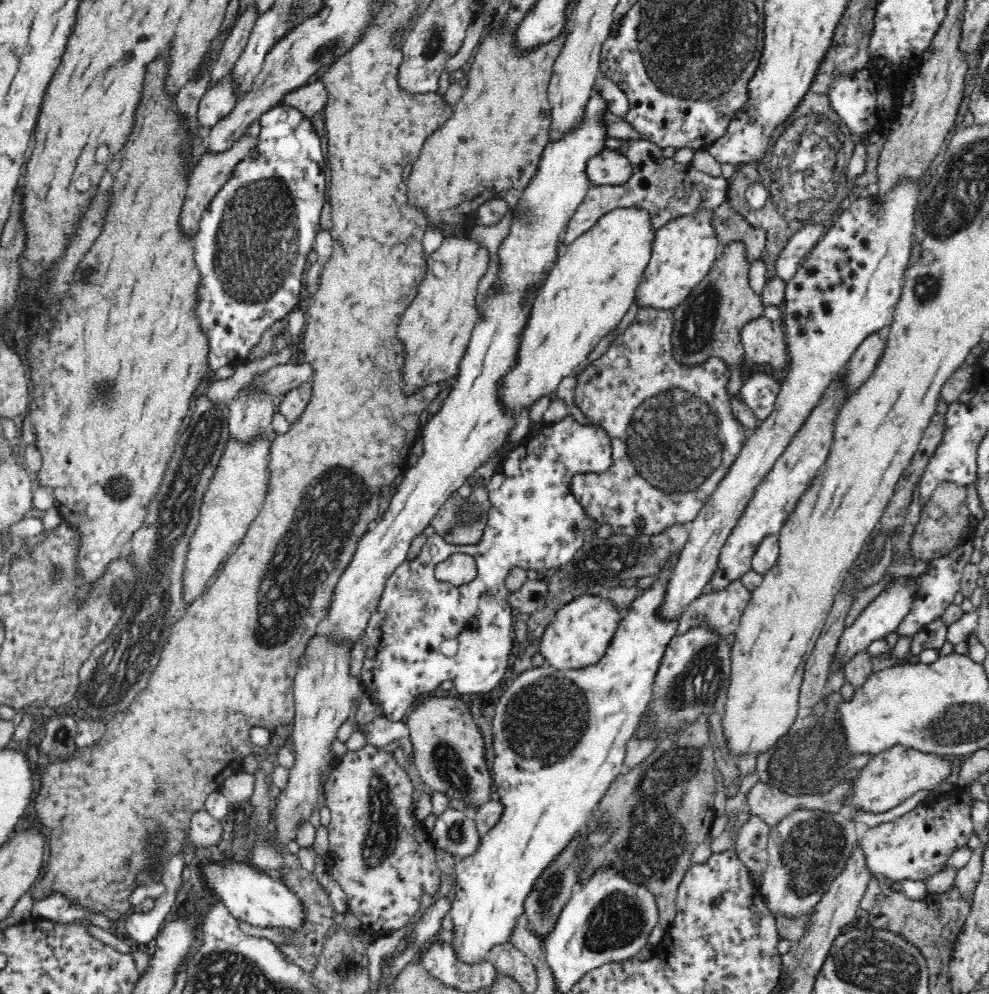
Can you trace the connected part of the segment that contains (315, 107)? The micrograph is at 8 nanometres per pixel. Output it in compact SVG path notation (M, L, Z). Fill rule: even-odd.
M315 81L284 94L280 104L298 110L310 121L316 112L321 112L326 106L326 89L322 81Z

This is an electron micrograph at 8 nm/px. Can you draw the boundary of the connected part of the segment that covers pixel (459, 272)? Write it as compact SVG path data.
M466 237L444 238L442 244L425 258L426 274L417 290L417 295L404 311L396 326L396 341L402 347L403 362L399 368L402 377L401 396L412 398L428 385L446 381L459 375L462 359L469 349L474 327L479 323L476 311L478 281L488 270L488 253Z

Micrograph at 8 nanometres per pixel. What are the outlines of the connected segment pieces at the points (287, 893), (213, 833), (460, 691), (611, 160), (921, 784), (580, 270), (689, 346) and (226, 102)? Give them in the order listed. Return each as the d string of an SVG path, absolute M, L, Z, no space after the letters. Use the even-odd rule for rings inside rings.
M210 865L201 870L208 879L210 888L218 894L220 902L225 905L238 921L248 922L258 928L272 928L278 932L294 934L303 931L306 921L306 904L297 893L290 890L280 877L263 872L253 866L218 866Z
M198 811L190 818L188 832L192 846L205 850L222 839L222 823L208 811Z
M570 412L560 422L543 423L534 428L507 454L487 484L494 506L489 512L483 540L477 545L454 545L446 543L441 534L434 533L427 538L415 558L404 560L392 570L363 634L364 658L360 675L356 678L362 692L376 702L386 719L390 722L405 721L418 704L428 700L442 686L444 680L453 681L453 694L462 699L467 699L470 694L486 693L506 681L514 628L510 594L505 583L508 573L516 567L537 573L562 570L574 560L577 550L582 548L587 538L596 537L600 532L604 522L594 518L582 503L578 503L572 484L573 478L579 474L602 474L613 467L611 444L610 435L602 426L580 424ZM458 552L474 557L476 578L460 586L438 580L435 577L436 566ZM472 616L479 618L481 627L478 632L466 629L466 620Z
M606 148L586 161L586 176L590 184L622 184L630 178L630 161L624 159L617 151Z
M892 744L878 750L876 754L872 754L867 765L863 767L857 785L853 790L851 799L844 798L845 812L853 807L858 806L864 809L879 813L887 811L894 806L898 806L901 801L914 796L920 790L934 790L940 786L943 780L946 780L952 770L954 770L954 760L949 758L950 754L940 754L933 750L922 750L915 746L906 746L905 744Z
M618 209L609 212L597 220L596 226L593 226L588 232L582 234L578 238L575 238L570 244L564 245L562 252L554 260L553 265L547 272L547 275L542 280L539 288L536 290L533 303L529 308L526 320L524 320L524 326L518 334L518 350L515 351L515 359L511 363L509 370L499 378L499 382L495 387L495 402L500 409L500 413L503 416L509 416L509 418L515 418L520 412L524 410L530 410L536 402L542 400L544 397L553 397L558 389L558 386L564 378L571 376L574 373L574 368L579 364L582 364L589 356L594 347L608 335L622 320L622 317L626 312L632 302L634 302L635 292L640 282L644 269L648 264L650 258L650 244L652 244L652 236L654 236L654 231L650 229L650 221L648 221L648 214L644 210L638 209Z
M735 242L728 245L723 255L717 259L717 266L709 272L704 280L698 284L686 300L671 311L673 318L672 332L670 334L670 345L672 345L672 357L676 365L680 364L689 370L703 367L710 359L718 359L727 367L727 370L740 370L742 377L748 374L750 361L747 359L744 343L742 340L742 329L747 322L761 317L764 312L761 295L756 294L748 284L749 264L742 249L742 243Z
M227 78L222 79L216 87L204 93L198 105L198 112L196 112L198 125L204 132L204 136L232 110L234 104L232 85Z

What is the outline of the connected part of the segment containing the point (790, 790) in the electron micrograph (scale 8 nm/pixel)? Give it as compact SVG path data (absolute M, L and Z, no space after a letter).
M836 691L825 696L822 716L813 715L813 711L799 712L786 734L757 753L760 780L795 797L824 794L838 785L848 774L848 762L854 757L854 752L847 747L847 732L841 721L844 703L842 694Z

